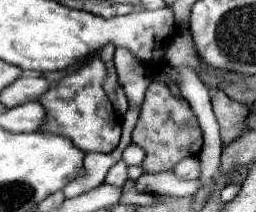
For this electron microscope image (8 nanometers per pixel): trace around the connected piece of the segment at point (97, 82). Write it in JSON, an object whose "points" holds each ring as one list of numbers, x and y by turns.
{"points":[[99,55,82,62,71,75,63,77,63,81,55,89,49,89,39,99,41,105,47,109,45,123,39,131,65,135,73,139,73,143,77,143,77,147,87,153,89,151,111,153,121,139,121,119,115,115,115,109,101,87,103,79,105,79,105,65,101,63]]}

